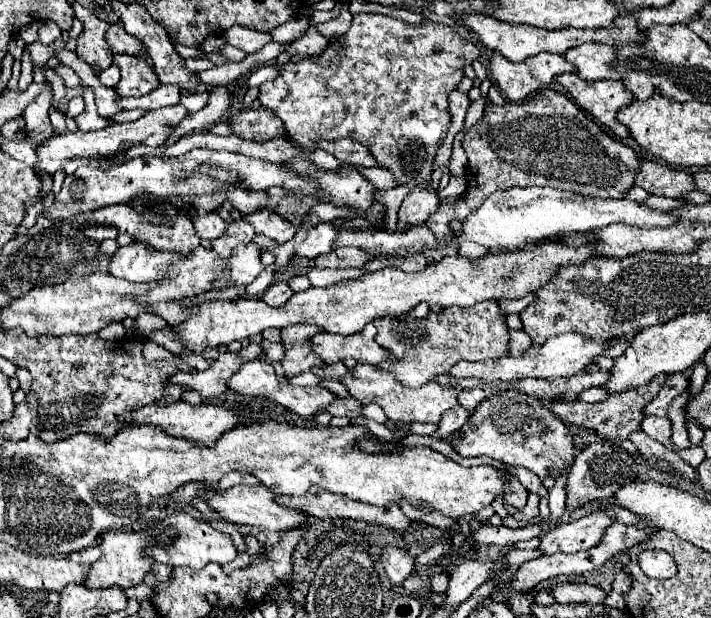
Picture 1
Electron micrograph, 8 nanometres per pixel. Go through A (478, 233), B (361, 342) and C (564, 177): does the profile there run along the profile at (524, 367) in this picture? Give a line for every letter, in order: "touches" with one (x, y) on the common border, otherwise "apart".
A: apart
B: apart
C: apart

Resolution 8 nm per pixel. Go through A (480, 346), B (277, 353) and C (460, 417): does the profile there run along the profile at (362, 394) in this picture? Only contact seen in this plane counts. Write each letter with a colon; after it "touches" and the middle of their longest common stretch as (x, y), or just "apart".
A: touches (399, 381)
B: apart
C: touches (446, 412)

